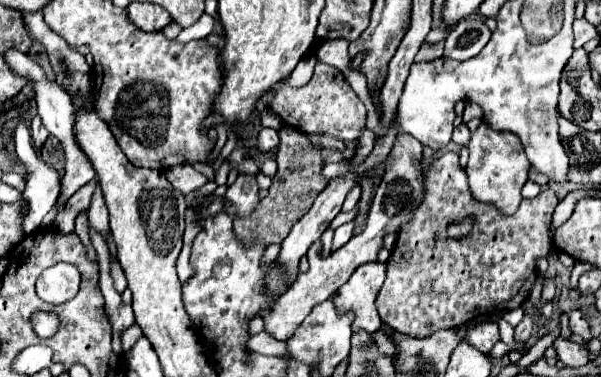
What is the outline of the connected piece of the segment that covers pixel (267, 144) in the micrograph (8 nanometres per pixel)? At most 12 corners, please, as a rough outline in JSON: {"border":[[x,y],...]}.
{"border":[[263,128],[257,150],[267,152],[279,146],[277,130]]}

